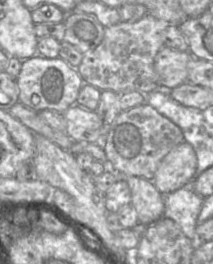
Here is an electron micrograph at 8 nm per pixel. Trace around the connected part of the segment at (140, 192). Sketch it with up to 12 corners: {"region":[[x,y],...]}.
{"region":[[119,176],[131,191],[138,222],[150,225],[164,215],[164,195],[152,181]]}

